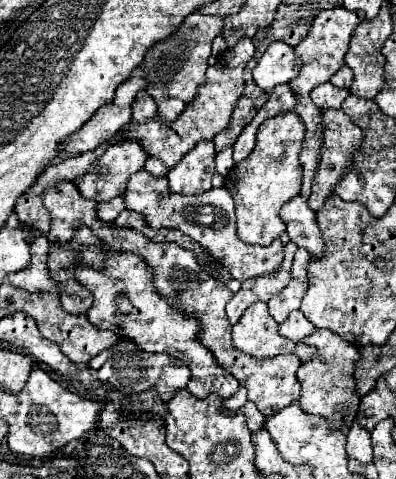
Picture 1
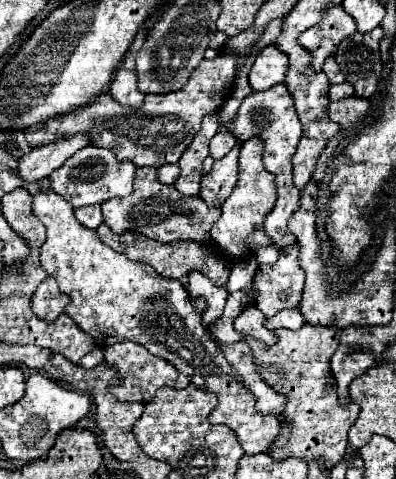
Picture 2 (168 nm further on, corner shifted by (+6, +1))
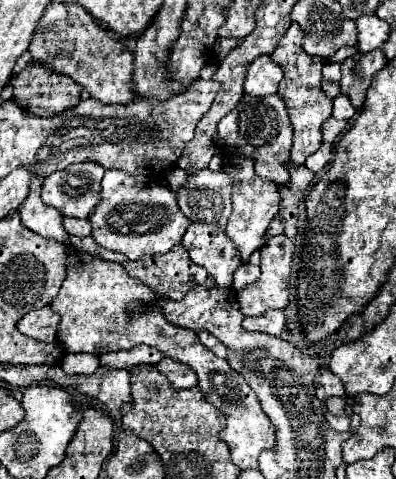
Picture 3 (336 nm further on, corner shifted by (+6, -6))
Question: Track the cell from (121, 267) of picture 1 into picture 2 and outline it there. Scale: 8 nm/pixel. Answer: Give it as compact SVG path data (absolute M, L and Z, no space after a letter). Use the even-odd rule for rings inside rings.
M42 191L32 197L32 213L46 227L40 263L48 275L58 281L60 293L70 297L64 313L70 315L86 335L94 337L98 347L128 339L170 361L178 371L188 375L196 387L216 393L218 405L208 417L210 423L230 427L246 455L266 453L278 435L280 421L276 415L258 413L250 389L232 379L228 361L202 327L202 317L194 311L186 289L178 281L154 273L150 265L130 261L126 255L106 247L94 229L86 229L76 221L70 203L52 191Z

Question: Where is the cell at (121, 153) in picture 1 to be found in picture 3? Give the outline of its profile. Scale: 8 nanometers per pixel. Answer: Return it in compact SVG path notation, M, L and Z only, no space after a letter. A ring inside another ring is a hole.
M80 162L80 164L68 164L64 170L52 172L44 178L42 184L42 202L48 206L58 208L64 216L72 218L88 218L94 212L94 206L100 200L100 182L104 176L104 168L98 162Z

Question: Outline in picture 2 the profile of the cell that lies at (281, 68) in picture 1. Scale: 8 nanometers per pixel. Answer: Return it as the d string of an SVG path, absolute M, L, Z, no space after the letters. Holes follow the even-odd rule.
M268 45L254 59L254 65L252 65L250 75L248 75L250 77L250 87L254 91L270 89L270 87L274 87L274 85L278 85L278 83L284 81L286 69L288 69L288 57L286 57L286 53L282 53L274 45Z

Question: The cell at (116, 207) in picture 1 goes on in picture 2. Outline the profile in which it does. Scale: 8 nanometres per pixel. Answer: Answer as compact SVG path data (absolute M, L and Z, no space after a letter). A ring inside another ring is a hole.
M100 205L76 209L76 211L74 211L74 217L80 221L80 225L84 225L84 227L88 227L88 229L96 229L96 227L102 223Z

